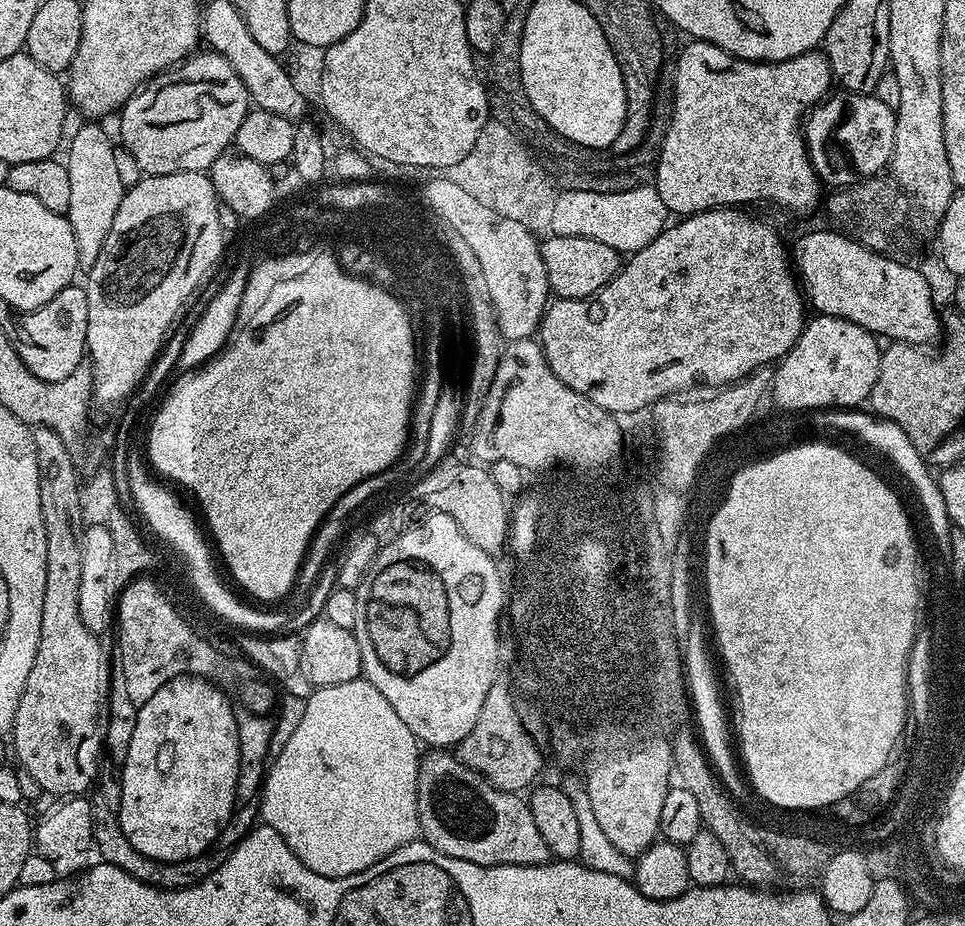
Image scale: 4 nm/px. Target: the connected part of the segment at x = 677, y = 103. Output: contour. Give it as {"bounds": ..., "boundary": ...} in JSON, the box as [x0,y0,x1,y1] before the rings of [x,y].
{"bounds":[654,40,834,218],"boundary":[[[705,40],[688,42],[676,60],[672,121],[654,160],[654,186],[669,213],[683,218],[721,206],[752,206],[748,204],[759,200],[769,200],[788,212],[810,211],[820,200],[822,185],[808,157],[802,121],[813,106],[829,95],[831,84],[834,84],[832,67],[820,50],[782,62],[761,64],[740,60]]]}

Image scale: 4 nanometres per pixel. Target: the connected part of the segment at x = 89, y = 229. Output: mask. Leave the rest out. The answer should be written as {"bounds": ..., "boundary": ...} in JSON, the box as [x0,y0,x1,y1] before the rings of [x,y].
{"bounds":[66,122,126,274],"boundary":[[[84,122],[84,125],[82,125],[81,128],[73,134],[72,141],[70,141],[71,136],[70,139],[67,141],[67,144],[69,144],[66,163],[68,165],[68,173],[70,174],[70,206],[68,207],[66,215],[68,217],[68,221],[70,222],[70,226],[74,230],[74,246],[78,246],[78,262],[80,263],[79,271],[84,274],[87,274],[88,271],[91,270],[91,268],[94,266],[94,262],[98,262],[98,254],[102,254],[102,242],[106,242],[106,234],[110,234],[110,226],[114,222],[114,214],[118,214],[118,206],[122,202],[122,198],[124,197],[124,193],[126,191],[126,189],[121,183],[121,179],[118,178],[117,167],[114,163],[114,150],[112,148],[114,145],[113,137],[111,140],[111,138],[108,137],[107,134],[104,133],[103,130],[100,129],[99,126],[96,124],[99,123]]]}

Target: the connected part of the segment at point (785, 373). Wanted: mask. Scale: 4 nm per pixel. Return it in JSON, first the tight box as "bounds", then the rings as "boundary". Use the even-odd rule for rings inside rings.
{"bounds":[770,315,882,412],"boundary":[[[813,315],[805,323],[804,333],[798,342],[784,355],[784,359],[775,365],[771,377],[770,396],[776,399],[780,408],[789,408],[792,412],[804,412],[807,408],[828,408],[852,410],[871,397],[874,382],[878,382],[878,366],[882,355],[882,344],[862,326],[844,320],[840,316]]]}

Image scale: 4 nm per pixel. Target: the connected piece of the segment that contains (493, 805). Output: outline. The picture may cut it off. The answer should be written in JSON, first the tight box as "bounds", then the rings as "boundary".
{"bounds":[416,751,550,866],"boundary":[[[451,751],[423,753],[418,766],[416,801],[424,843],[450,858],[482,866],[547,864],[550,859],[542,833],[534,823],[534,814],[528,809],[528,800],[523,795],[496,788]]]}

